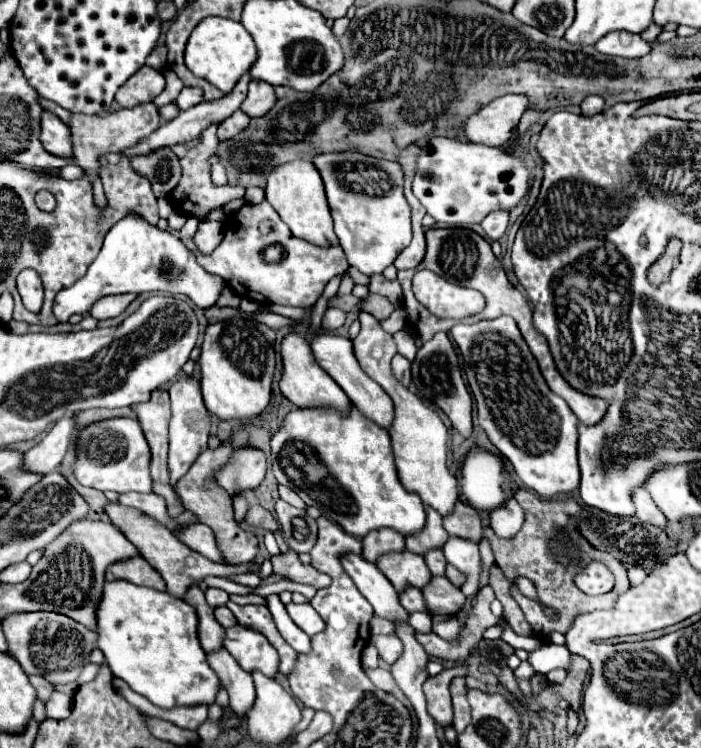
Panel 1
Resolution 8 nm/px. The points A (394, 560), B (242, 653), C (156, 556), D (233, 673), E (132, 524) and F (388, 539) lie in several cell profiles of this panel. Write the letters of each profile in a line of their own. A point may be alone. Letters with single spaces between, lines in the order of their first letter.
A
B
C E
D
F

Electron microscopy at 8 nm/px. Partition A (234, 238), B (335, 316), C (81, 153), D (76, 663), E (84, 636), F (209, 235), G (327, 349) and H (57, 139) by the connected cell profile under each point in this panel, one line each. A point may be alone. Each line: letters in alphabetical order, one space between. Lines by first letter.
A
B
C
D E
F
G
H

